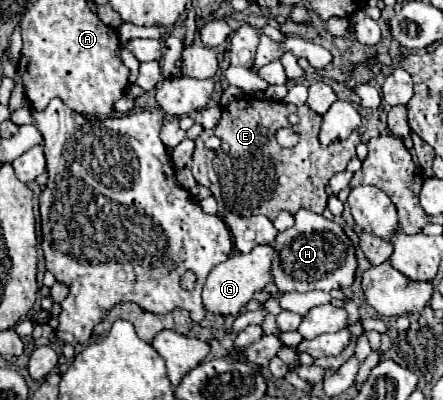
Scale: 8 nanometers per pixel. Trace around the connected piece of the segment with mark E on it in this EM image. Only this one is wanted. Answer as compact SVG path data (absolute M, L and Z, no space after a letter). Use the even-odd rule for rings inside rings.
M257 97L235 99L223 107L221 119L213 129L213 133L221 139L221 147L217 151L207 151L199 139L195 141L191 167L193 177L197 183L211 189L221 213L229 211L241 217L265 215L271 221L281 211L289 211L291 215L295 215L299 209L323 213L327 207L325 187L329 179L347 167L349 159L356 155L361 138L354 131L343 141L321 145L319 127L321 115L311 111L307 105L295 107L283 101ZM295 109L301 115L301 123L295 129L301 141L295 147L281 147L275 139L275 133L287 125L285 117Z

